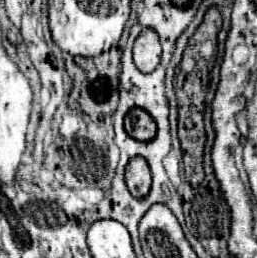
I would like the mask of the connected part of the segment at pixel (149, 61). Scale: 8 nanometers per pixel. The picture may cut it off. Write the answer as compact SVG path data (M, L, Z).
M144 30L134 42L134 64L138 66L138 70L144 74L154 72L154 68L160 64L160 54L162 50L156 32Z

